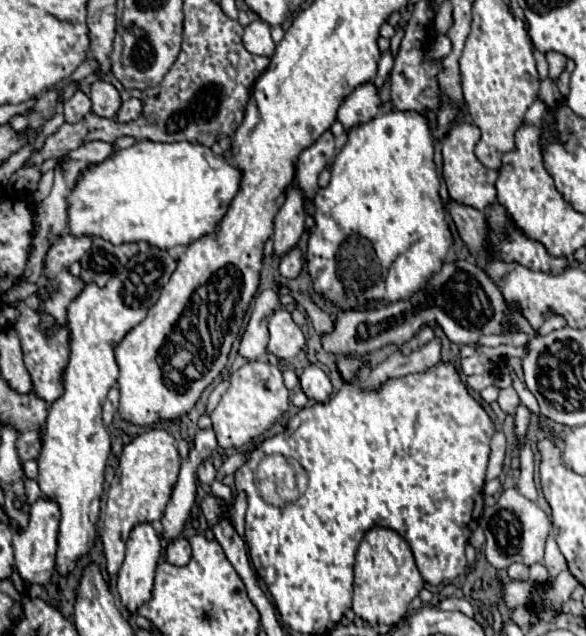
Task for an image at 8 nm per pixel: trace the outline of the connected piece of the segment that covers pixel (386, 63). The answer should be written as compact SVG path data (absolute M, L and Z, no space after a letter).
M387 52L387 54L383 54L383 58L379 62L379 72L377 72L377 78L375 78L377 88L383 86L383 82L385 82L385 78L387 78L391 68L393 68L393 56L391 56L391 52Z

